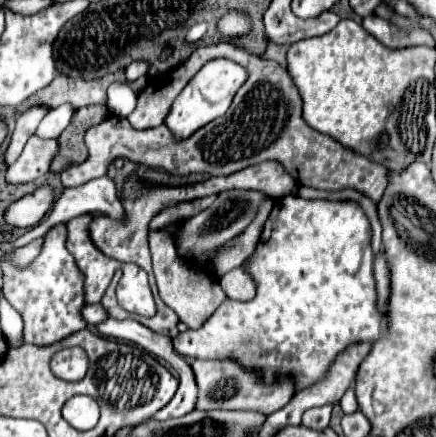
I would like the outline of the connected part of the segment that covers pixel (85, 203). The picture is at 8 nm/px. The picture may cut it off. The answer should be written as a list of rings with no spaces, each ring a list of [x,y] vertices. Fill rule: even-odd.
[[[104,175],[100,179],[92,179],[74,189],[64,189],[62,197],[54,203],[50,217],[46,217],[46,221],[42,221],[32,231],[22,235],[20,241],[16,241],[16,245],[26,245],[32,239],[42,237],[42,233],[46,233],[48,227],[52,227],[56,223],[66,223],[78,215],[92,213],[92,211],[100,211],[118,221],[124,219],[122,203],[118,201],[114,181],[108,175]]]

